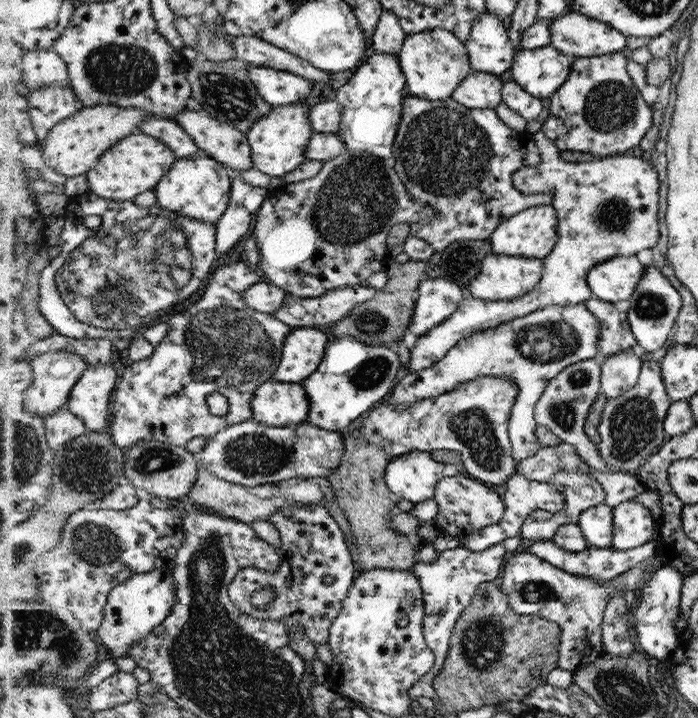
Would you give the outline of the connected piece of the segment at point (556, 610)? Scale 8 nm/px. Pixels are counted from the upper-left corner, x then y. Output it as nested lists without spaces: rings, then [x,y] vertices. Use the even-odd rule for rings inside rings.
[[[525,548],[519,549],[514,556],[507,560],[507,565],[502,574],[502,591],[507,595],[508,603],[511,604],[512,610],[520,615],[540,615],[545,619],[558,623],[562,630],[562,644],[559,646],[559,668],[568,670],[571,676],[575,676],[576,672],[588,665],[593,665],[596,659],[604,654],[603,648],[603,612],[608,608],[608,601],[611,600],[611,594],[616,589],[622,589],[626,592],[628,589],[637,590],[640,586],[640,577],[642,573],[650,573],[651,558],[646,561],[639,562],[638,565],[626,572],[620,574],[617,578],[606,580],[606,582],[596,582],[594,578],[586,578],[586,576],[576,576],[576,574],[568,574],[567,571],[560,570],[559,567],[552,566],[550,562],[546,562],[538,558],[535,554],[530,553]]]

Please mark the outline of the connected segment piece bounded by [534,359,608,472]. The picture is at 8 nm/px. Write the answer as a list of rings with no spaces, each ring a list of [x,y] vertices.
[[[597,359],[582,360],[567,366],[544,388],[540,400],[534,407],[534,419],[537,424],[550,428],[563,443],[570,443],[572,446],[575,446],[578,456],[587,465],[592,465],[592,467],[596,467],[601,472],[608,472],[604,458],[598,451],[598,445],[592,442],[590,437],[586,435],[584,426],[590,408],[598,399],[598,395],[601,394],[600,378],[601,363]]]

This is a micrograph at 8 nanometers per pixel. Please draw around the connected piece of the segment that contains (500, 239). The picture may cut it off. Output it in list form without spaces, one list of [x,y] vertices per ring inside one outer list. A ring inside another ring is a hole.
[[[538,205],[527,208],[502,221],[491,234],[492,250],[496,254],[520,255],[526,258],[544,259],[555,248],[559,240],[559,219],[552,205]]]

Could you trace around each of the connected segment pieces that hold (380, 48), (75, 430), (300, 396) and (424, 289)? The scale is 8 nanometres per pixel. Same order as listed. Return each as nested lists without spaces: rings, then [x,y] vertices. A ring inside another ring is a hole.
[[[383,10],[374,36],[370,40],[371,51],[399,55],[406,36],[406,32],[400,27],[398,15],[391,10]]]
[[[69,407],[49,416],[47,427],[48,442],[55,450],[62,449],[62,447],[66,447],[66,443],[89,433],[87,423]]]
[[[270,380],[255,391],[254,420],[270,427],[302,425],[309,420],[311,406],[302,383]]]
[[[428,278],[419,284],[419,297],[410,322],[410,332],[417,340],[442,324],[464,300],[467,291],[445,278]]]

